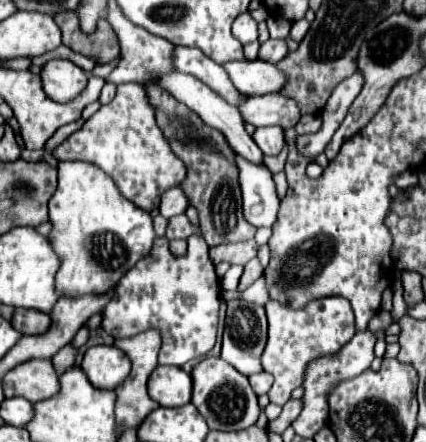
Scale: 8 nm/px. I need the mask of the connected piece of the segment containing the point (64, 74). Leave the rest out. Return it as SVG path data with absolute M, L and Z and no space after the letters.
M66 59L48 61L42 67L40 77L46 95L58 103L74 99L74 95L78 95L78 91L82 91L82 87L86 87L88 83L86 73L78 65Z

